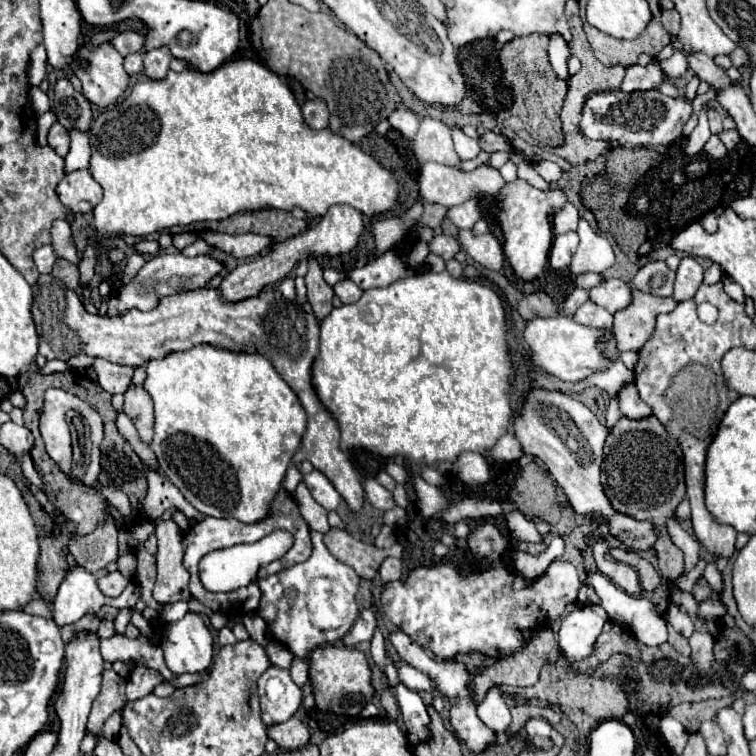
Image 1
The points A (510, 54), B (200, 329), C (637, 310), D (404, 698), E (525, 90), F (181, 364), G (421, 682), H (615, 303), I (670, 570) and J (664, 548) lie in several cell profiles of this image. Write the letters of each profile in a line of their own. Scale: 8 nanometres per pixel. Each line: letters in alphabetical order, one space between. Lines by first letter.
A E
B
C
D
F
G
H
I J

